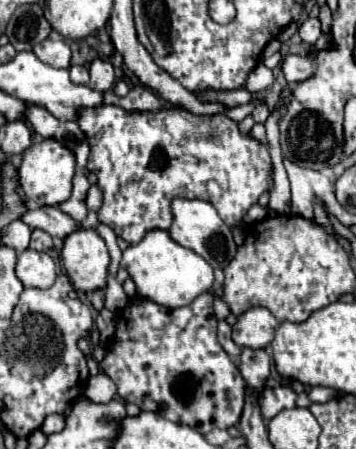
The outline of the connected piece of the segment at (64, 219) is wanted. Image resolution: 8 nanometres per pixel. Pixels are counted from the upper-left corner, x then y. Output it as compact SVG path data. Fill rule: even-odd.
M53 206L27 208L25 214L21 216L21 220L25 224L29 224L31 228L45 230L47 234L57 236L57 238L65 238L67 234L71 234L73 230L79 228L79 224L75 220L71 220L67 214L63 214L59 208L53 208Z

